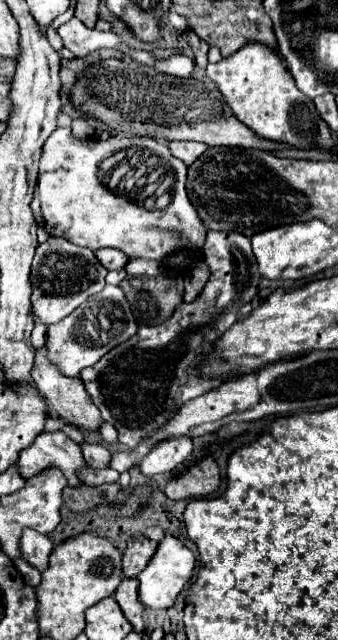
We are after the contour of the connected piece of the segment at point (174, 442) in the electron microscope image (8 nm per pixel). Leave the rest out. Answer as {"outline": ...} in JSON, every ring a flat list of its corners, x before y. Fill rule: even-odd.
{"outline":[[171,436,169,440,161,440,153,450,141,460,139,468,145,476,155,476,161,472,173,472,181,464,185,464,193,456,195,444,187,436]]}

